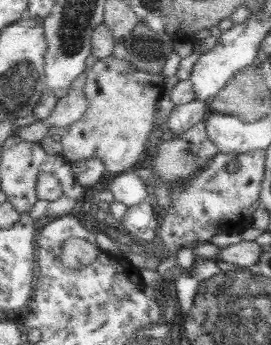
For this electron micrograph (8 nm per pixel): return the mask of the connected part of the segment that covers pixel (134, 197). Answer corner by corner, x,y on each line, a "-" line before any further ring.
134,170
111,175
109,190
112,192
114,200
125,204
127,207
151,200
148,194
152,191
148,183
142,180

